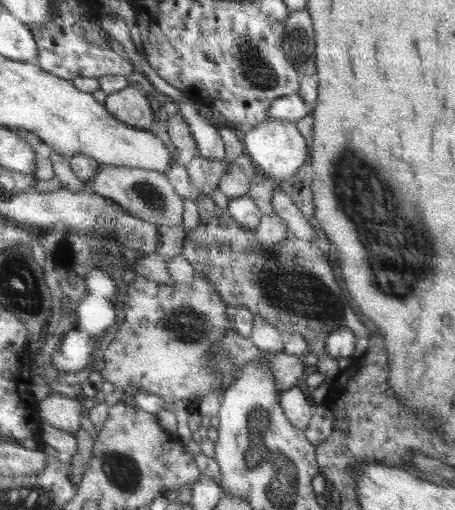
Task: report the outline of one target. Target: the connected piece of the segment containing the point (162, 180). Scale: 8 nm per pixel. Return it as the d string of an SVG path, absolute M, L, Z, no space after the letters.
M98 164L96 176L92 178L92 182L86 182L85 186L86 191L112 199L130 215L142 218L158 228L182 224L184 198L174 190L169 178L156 170Z

